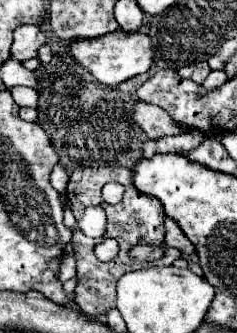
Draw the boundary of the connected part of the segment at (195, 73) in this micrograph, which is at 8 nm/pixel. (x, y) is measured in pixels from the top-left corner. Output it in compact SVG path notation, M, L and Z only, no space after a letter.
M195 63L195 65L187 65L187 67L181 67L177 73L181 75L181 77L185 77L185 79L191 79L191 81L195 81L195 83L203 83L205 81L205 77L209 75L209 67L207 67L207 63Z

